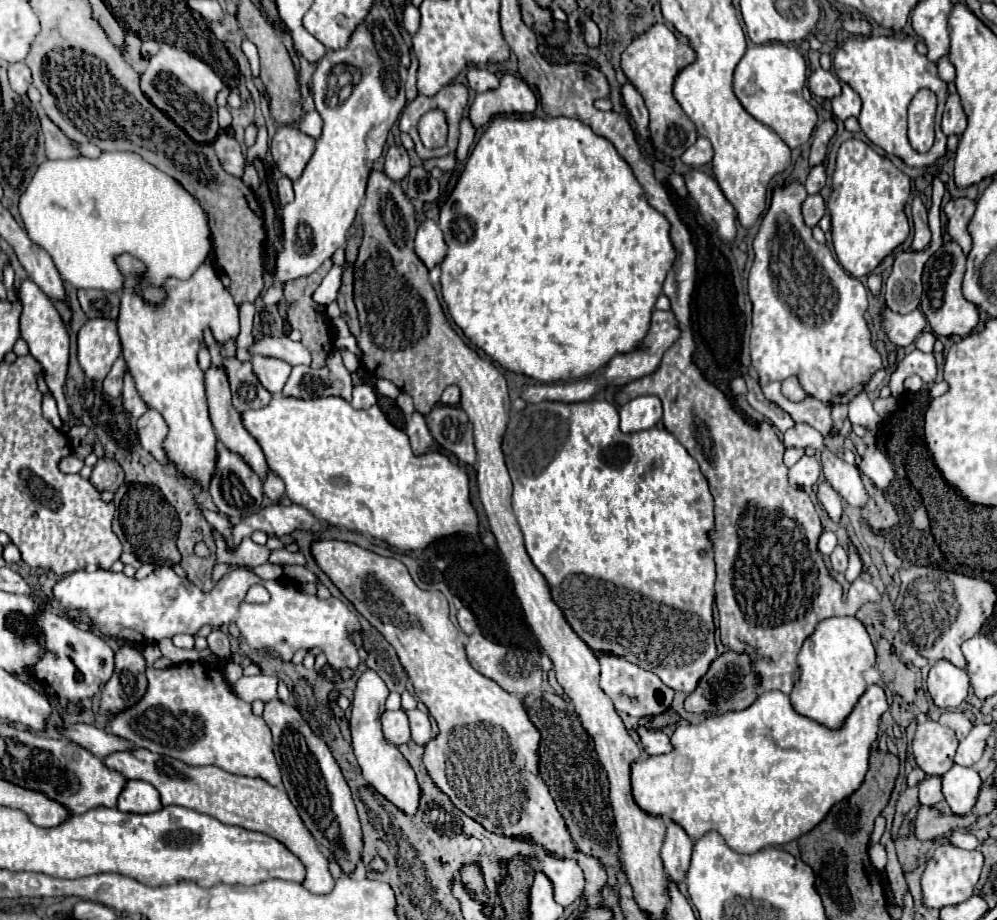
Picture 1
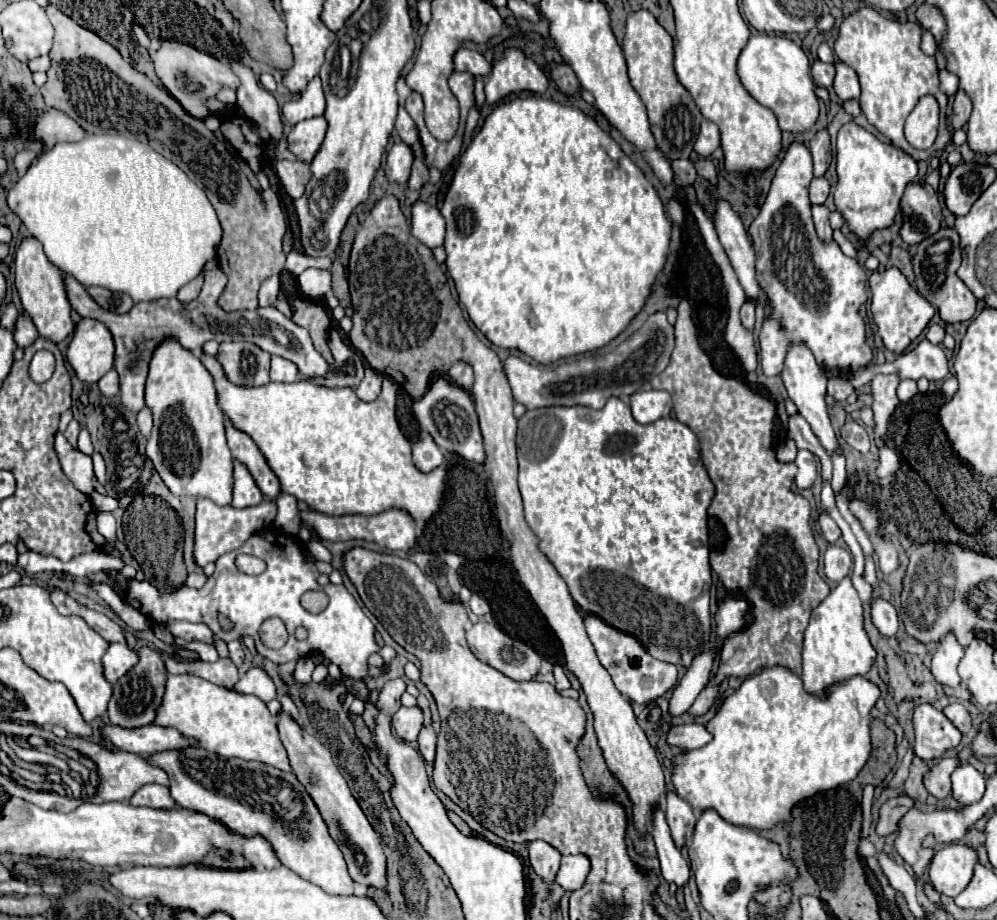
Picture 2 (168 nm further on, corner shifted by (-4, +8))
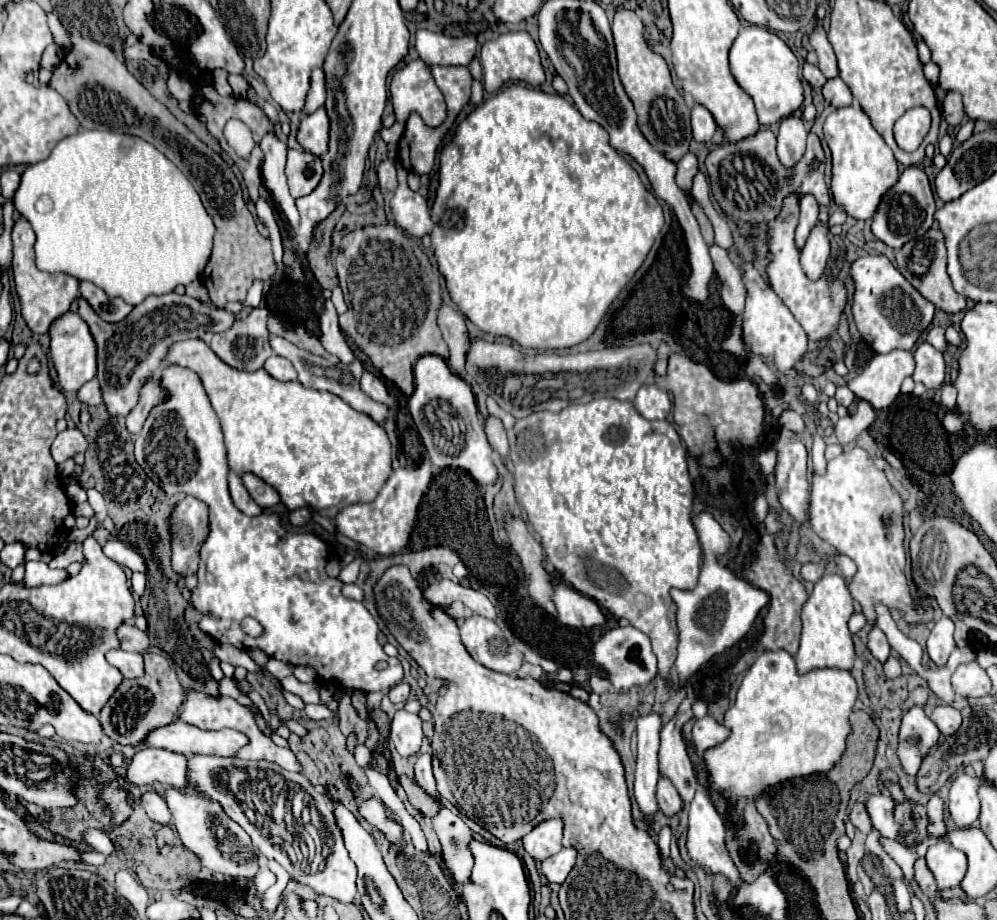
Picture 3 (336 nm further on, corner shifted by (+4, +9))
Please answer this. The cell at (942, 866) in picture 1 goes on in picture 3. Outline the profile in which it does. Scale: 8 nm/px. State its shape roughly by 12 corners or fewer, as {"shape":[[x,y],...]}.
{"shape":[[948,843],[926,853],[940,891],[960,885],[966,855]]}

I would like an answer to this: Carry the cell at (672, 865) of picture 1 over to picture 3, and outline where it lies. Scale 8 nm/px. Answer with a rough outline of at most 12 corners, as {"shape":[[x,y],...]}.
{"shape":[[662,777],[656,797],[660,811],[674,817],[682,811],[676,787]]}

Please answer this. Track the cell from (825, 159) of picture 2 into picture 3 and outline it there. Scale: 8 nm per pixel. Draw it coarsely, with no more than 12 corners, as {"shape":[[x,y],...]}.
{"shape":[[770,129],[710,151],[712,197],[746,235],[788,191],[828,205],[824,149],[808,133],[792,175]]}

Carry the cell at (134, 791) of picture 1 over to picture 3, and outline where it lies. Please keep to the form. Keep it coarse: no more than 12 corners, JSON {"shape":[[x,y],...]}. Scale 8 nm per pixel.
{"shape":[[146,791],[140,803],[158,823],[170,823],[172,813],[156,791]]}

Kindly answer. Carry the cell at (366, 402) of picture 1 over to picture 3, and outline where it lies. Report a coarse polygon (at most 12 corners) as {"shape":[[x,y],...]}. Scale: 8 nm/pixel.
{"shape":[[364,371],[360,389],[374,401],[386,403],[386,385]]}

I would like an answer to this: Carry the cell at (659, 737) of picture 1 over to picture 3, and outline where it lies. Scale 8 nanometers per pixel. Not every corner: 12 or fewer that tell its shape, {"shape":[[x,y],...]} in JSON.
{"shape":[[712,717],[696,719],[692,743],[698,755],[728,737]]}

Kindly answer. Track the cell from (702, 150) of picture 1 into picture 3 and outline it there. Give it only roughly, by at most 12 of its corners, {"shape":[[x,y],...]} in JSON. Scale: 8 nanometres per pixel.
{"shape":[[692,107],[692,135],[708,143],[716,123],[708,109]]}

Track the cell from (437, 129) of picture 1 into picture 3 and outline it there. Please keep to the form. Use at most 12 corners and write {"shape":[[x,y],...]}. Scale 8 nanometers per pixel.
{"shape":[[422,59],[398,69],[390,97],[398,121],[418,111],[428,127],[446,121],[446,101]]}

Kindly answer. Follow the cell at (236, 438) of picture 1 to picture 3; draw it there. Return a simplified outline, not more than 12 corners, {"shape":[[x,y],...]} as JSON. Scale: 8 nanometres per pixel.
{"shape":[[242,473],[248,493],[262,509],[280,503],[280,495],[254,473]]}

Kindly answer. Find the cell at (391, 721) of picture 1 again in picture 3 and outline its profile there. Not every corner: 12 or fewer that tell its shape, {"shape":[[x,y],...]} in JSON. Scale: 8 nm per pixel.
{"shape":[[404,709],[390,721],[390,743],[402,757],[422,745],[422,721]]}

